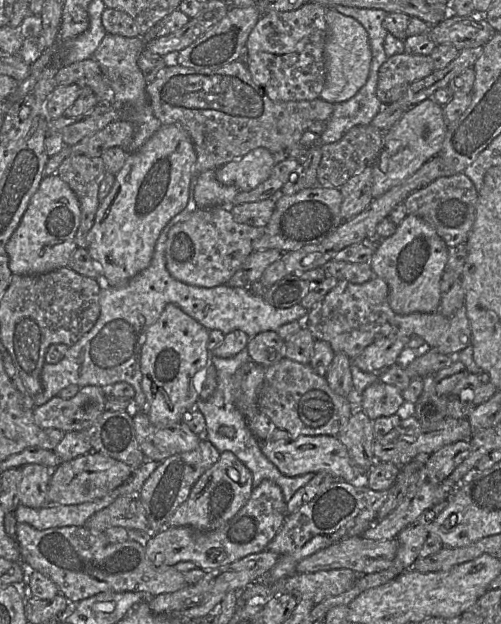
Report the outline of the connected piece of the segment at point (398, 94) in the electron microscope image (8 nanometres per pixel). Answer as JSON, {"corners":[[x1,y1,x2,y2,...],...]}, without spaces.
{"corners":[[395,54,381,65,376,94,383,105,398,101,415,81,434,71,430,55]]}

